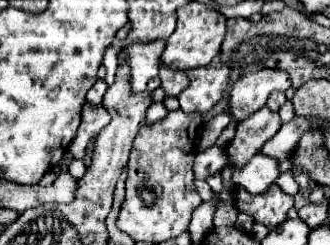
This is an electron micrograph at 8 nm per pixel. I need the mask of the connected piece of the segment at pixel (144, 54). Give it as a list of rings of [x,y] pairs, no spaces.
[[[149,42],[143,46],[129,46],[127,50],[129,68],[131,68],[131,86],[135,92],[159,88],[159,56],[163,52],[165,42]]]

